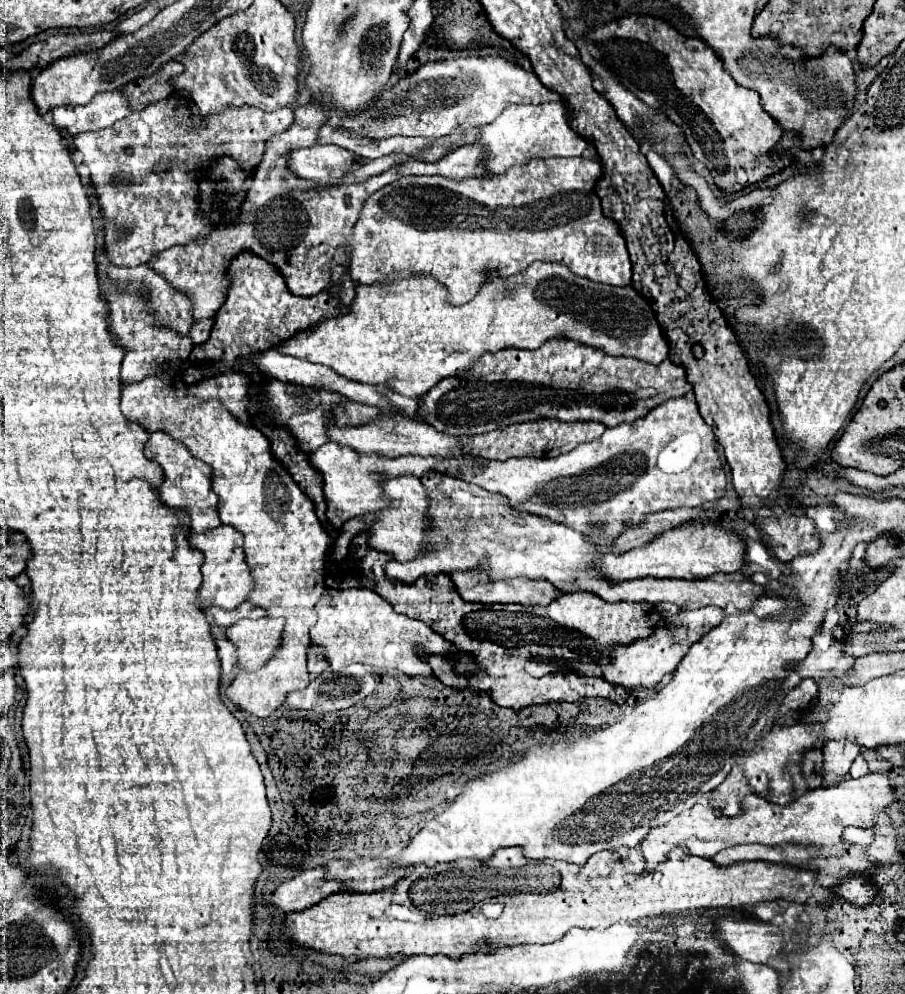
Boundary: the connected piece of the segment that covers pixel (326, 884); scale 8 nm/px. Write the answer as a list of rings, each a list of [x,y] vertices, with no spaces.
[[[316,867],[282,883],[270,893],[270,903],[284,913],[292,913],[316,905],[334,891],[340,891],[340,885],[336,881],[324,881],[324,867]]]

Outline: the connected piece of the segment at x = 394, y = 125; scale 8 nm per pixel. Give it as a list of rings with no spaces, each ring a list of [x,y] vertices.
[[[502,57],[448,59],[424,63],[414,75],[382,91],[368,111],[348,115],[340,125],[372,139],[386,139],[392,135],[442,137],[452,133],[458,125],[482,127],[492,123],[508,103],[540,105],[550,101],[560,101],[560,95],[546,89],[534,73]]]

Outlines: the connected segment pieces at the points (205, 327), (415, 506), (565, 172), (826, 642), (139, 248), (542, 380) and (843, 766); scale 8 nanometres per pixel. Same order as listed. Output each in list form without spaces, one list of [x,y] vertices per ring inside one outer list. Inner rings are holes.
[[[204,319],[204,321],[194,324],[187,335],[191,338],[194,345],[200,345],[208,339],[212,325],[214,325],[212,319]]]
[[[376,475],[376,477],[380,477],[380,487],[384,491],[384,497],[388,499],[388,507],[372,513],[374,521],[366,529],[368,545],[376,551],[392,555],[396,561],[414,559],[420,553],[422,531],[424,531],[424,521],[426,521],[424,515],[428,507],[428,497],[424,493],[424,487],[414,475],[400,475],[400,477]]]
[[[556,157],[556,159],[536,159],[532,163],[526,165],[516,165],[512,167],[508,173],[504,175],[488,175],[486,179],[448,179],[448,177],[422,177],[422,175],[414,175],[414,177],[400,177],[398,185],[386,185],[380,191],[376,191],[374,195],[368,197],[368,201],[364,203],[360,217],[352,229],[352,235],[348,235],[346,239],[346,251],[350,253],[350,267],[348,267],[348,275],[354,283],[376,283],[376,281],[384,281],[384,279],[392,279],[394,275],[410,275],[410,273],[430,273],[434,279],[438,279],[440,283],[444,283],[448,287],[450,293],[450,303],[452,305],[462,305],[466,301],[470,301],[478,287],[494,277],[510,277],[514,273],[524,271],[530,263],[534,261],[548,261],[548,263],[562,263],[566,265],[574,275],[578,277],[586,277],[590,281],[596,283],[608,283],[608,285],[618,285],[624,287],[630,279],[632,279],[632,265],[628,259],[628,251],[626,242],[621,235],[618,224],[611,218],[602,215],[602,207],[600,207],[600,199],[594,191],[594,183],[600,177],[600,163],[596,159],[588,159],[588,157]]]
[[[831,603],[829,617],[823,623],[822,631],[812,636],[812,649],[810,655],[794,665],[790,669],[796,671],[801,680],[811,678],[819,679],[825,672],[844,671],[852,665],[852,657],[846,657],[840,653],[838,645],[830,645],[831,629],[839,622],[837,603]]]
[[[170,95],[146,105],[142,111],[130,113],[112,127],[74,135],[74,147],[90,169],[102,207],[108,261],[112,265],[136,267],[158,251],[208,235],[214,227],[196,209],[196,173],[200,167],[218,155],[230,155],[242,169],[254,169],[264,155],[264,143],[288,129],[292,121],[294,113],[290,107],[276,111],[224,107],[220,115],[200,119],[200,109],[194,101]],[[160,161],[174,163],[174,169],[154,171],[154,165]]]
[[[554,339],[544,343],[536,351],[502,349],[494,355],[484,355],[460,377],[442,379],[434,389],[428,391],[428,395],[420,397],[418,411],[426,423],[434,425],[446,435],[456,437],[472,437],[496,431],[500,427],[508,427],[512,423],[526,423],[536,419],[558,419],[566,423],[596,421],[604,423],[606,427],[614,427],[620,423],[632,423],[644,417],[656,405],[674,397],[682,397],[690,389],[692,385],[686,381],[684,367],[672,363],[670,359],[662,361],[660,365],[652,365],[630,357],[608,357],[602,351],[596,351],[576,341]]]
[[[832,739],[824,745],[824,773],[830,781],[838,775],[846,775],[852,761],[860,753],[860,745],[852,743],[852,739]]]

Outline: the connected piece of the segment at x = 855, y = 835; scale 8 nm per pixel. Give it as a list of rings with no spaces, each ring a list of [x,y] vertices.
[[[853,826],[846,827],[843,830],[843,840],[858,843],[864,846],[872,843],[874,834],[869,829],[860,829]]]

